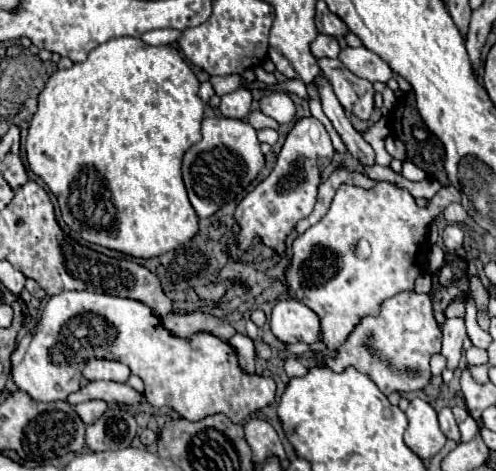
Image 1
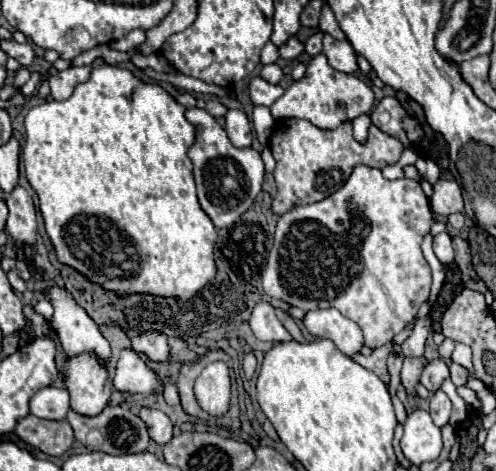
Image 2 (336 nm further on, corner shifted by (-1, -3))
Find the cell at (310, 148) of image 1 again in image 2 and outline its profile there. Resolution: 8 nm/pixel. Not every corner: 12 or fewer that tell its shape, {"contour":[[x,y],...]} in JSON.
{"contour":[[310,60],[270,106],[274,120],[330,130],[370,114],[364,80]]}

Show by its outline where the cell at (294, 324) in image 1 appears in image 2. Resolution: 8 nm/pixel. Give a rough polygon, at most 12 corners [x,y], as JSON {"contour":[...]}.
{"contour":[[336,308],[308,312],[312,336],[346,356],[364,344],[360,326]]}

